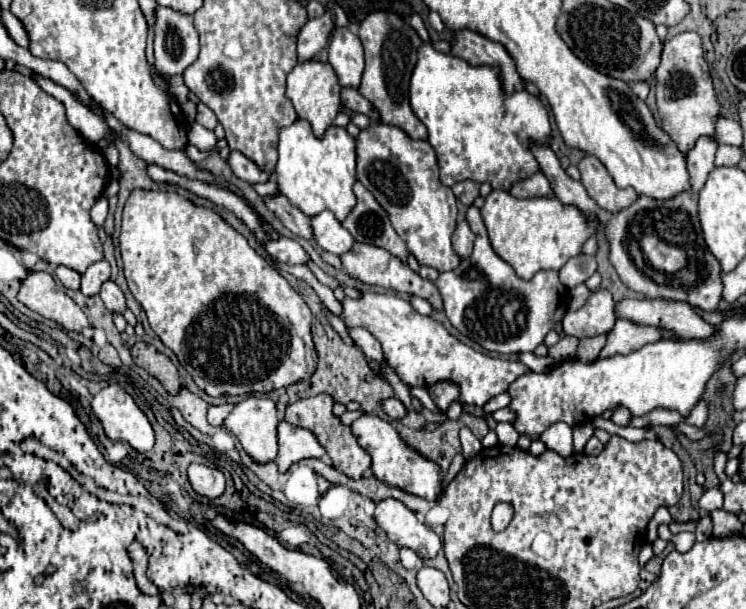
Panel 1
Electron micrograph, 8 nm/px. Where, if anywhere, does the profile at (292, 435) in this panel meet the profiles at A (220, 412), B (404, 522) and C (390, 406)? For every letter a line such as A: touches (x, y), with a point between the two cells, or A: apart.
A: apart
B: apart
C: apart

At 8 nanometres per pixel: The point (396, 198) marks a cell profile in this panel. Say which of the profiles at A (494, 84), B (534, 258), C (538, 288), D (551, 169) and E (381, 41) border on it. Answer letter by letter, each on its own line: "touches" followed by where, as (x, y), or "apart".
A: touches (437, 165)
B: apart
C: touches (452, 270)
D: apart
E: touches (401, 130)

